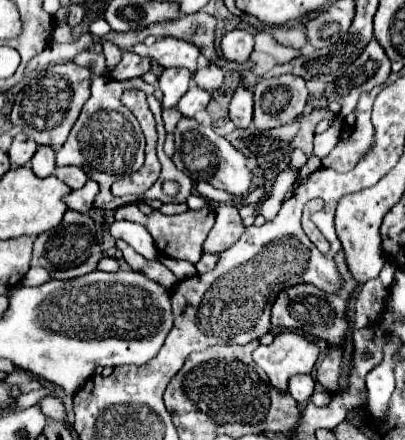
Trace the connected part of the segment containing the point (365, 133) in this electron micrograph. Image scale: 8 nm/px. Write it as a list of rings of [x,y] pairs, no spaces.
[[[378,85],[371,92],[363,93],[359,98],[357,108],[345,118],[343,134],[339,144],[333,148],[331,154],[327,154],[321,162],[327,168],[333,168],[337,172],[347,172],[353,168],[363,154],[367,154],[375,140],[375,128],[371,124],[371,106],[384,85]]]

